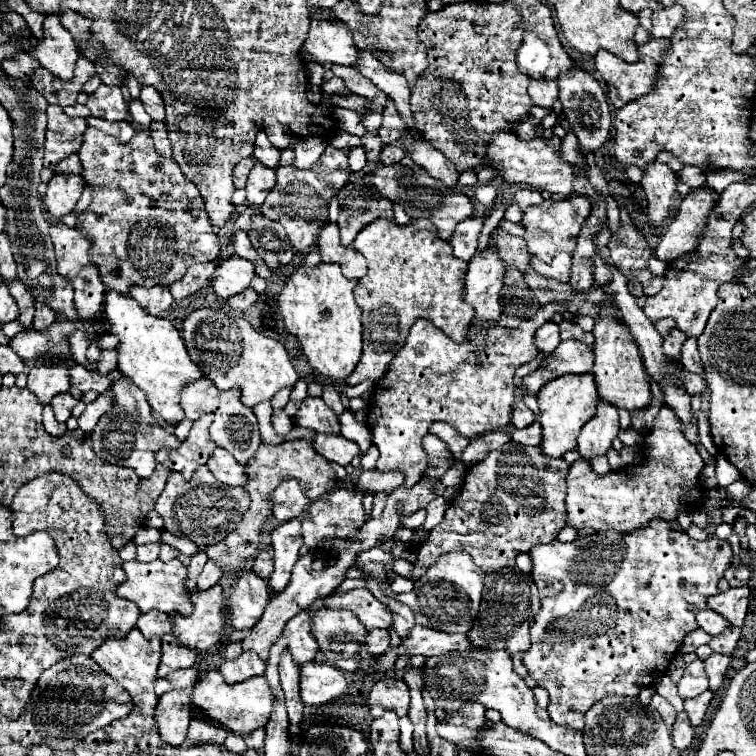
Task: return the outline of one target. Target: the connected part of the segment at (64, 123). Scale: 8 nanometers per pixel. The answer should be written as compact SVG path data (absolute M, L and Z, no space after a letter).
M49 106L45 134L45 168L53 170L61 160L75 154L83 144L85 130L85 118L69 118L61 106Z

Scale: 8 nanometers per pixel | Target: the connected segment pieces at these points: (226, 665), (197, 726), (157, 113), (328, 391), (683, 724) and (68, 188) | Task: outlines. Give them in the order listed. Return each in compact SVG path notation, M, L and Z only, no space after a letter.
M243 652L235 660L225 660L219 670L223 672L225 682L235 684L253 676L263 676L265 662L259 656L255 656L255 652Z
M191 720L187 742L189 744L223 744L227 738L227 730L205 720Z
M141 86L141 96L139 96L141 104L145 106L145 112L153 118L153 120L163 120L165 116L165 106L163 106L163 98L161 94L151 88L151 86Z
M323 386L323 394L321 394L323 402L335 412L335 414L341 414L345 408L343 408L343 402L341 402L341 394L333 388L333 386Z
M685 712L677 714L677 720L673 724L671 736L673 736L673 746L677 750L685 750L691 744L691 740L693 740L693 726L689 724L689 718L687 718Z
M55 174L47 184L47 194L45 194L45 206L49 214L61 218L73 212L75 204L81 198L83 186L85 182L79 174Z

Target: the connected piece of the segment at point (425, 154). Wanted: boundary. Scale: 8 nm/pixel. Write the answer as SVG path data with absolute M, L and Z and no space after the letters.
M413 140L413 154L411 158L423 166L433 178L441 180L447 188L455 188L457 180L459 180L459 172L455 170L455 166L435 148L431 148L431 144L427 140Z

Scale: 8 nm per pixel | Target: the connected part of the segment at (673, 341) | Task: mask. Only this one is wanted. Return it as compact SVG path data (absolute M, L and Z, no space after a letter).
M675 328L667 338L663 338L665 356L669 356L673 360L681 360L681 346L685 340L687 340L687 336Z

